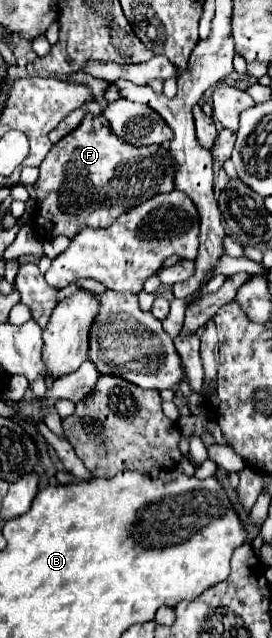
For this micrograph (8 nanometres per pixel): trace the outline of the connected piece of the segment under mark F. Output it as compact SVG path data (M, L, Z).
M87 114L73 134L67 134L61 142L53 144L39 170L39 180L33 186L37 200L37 214L33 218L35 232L39 236L41 216L47 238L67 236L71 240L77 236L79 226L111 226L115 218L149 198L171 192L177 166L173 166L173 158L169 158L167 148L159 144L147 148L129 146L127 142L121 142L113 130L109 130L103 114Z

